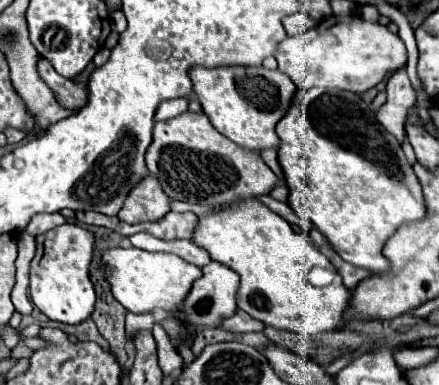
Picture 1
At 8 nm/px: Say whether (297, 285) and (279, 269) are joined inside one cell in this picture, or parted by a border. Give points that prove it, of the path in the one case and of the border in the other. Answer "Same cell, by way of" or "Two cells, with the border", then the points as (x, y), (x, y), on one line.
Same cell, by way of (292, 272)

